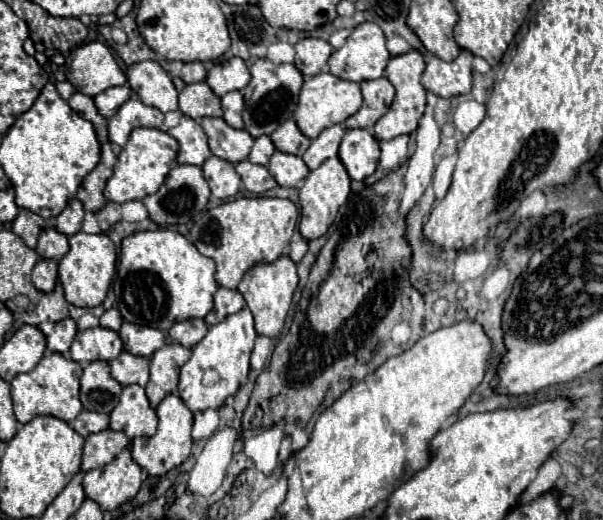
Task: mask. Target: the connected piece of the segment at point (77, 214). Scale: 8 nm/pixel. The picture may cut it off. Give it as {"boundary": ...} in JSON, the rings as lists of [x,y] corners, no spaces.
{"boundary":[[[71,199],[67,209],[57,217],[57,223],[55,223],[55,229],[67,237],[75,235],[77,231],[81,231],[81,223],[83,223],[83,205],[79,203],[79,199]]]}

